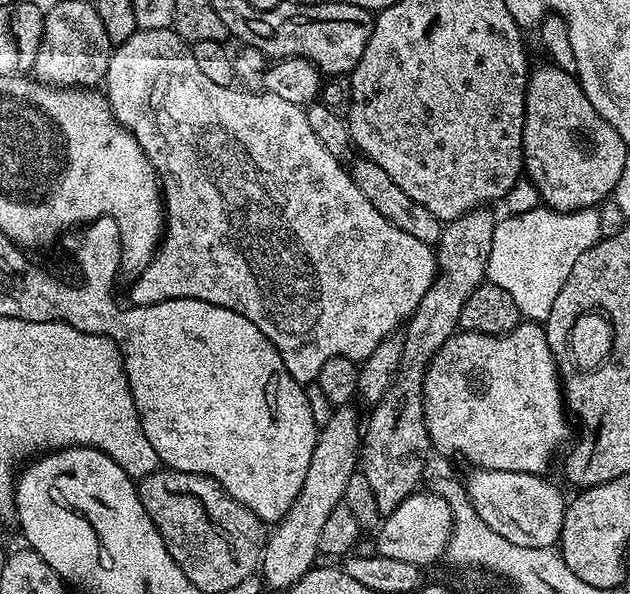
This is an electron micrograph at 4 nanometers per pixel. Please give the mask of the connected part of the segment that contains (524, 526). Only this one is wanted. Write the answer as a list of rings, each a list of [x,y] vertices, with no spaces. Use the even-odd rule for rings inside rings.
[[[481,468],[471,473],[473,476],[466,480],[466,489],[470,502],[474,506],[474,510],[478,510],[478,518],[482,518],[482,522],[486,522],[486,526],[490,526],[490,530],[495,530],[498,534],[502,534],[502,538],[506,538],[509,542],[515,542],[517,546],[534,546],[535,548],[556,548],[560,542],[562,534],[562,522],[564,521],[564,510],[566,507],[566,496],[563,496],[550,481],[544,480],[543,475],[534,472],[511,472],[510,470],[486,470]]]

